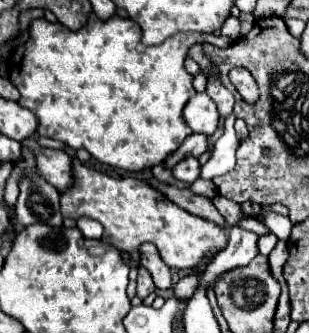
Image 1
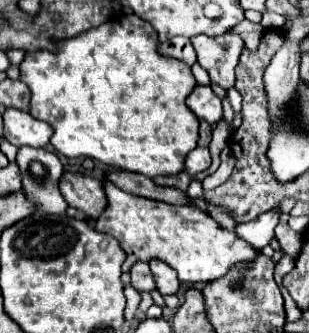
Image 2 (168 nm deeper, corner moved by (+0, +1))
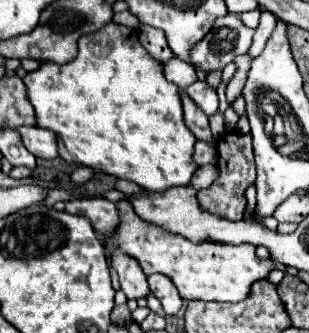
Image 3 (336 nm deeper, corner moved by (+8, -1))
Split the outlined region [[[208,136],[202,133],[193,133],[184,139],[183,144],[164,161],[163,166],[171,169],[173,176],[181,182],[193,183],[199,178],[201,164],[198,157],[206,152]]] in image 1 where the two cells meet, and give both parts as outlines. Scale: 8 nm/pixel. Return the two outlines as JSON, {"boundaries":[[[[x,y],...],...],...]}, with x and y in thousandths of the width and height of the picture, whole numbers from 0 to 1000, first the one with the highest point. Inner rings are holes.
{"boundaries":[[[[625,399],[595,417],[592,432],[553,462],[553,471],[531,483],[528,498],[544,508],[563,505],[576,486],[595,480],[605,468],[641,474],[667,456],[673,438],[673,408],[654,399]]],[[[605,468],[595,480],[576,486],[563,505],[553,505],[553,517],[573,541],[625,550],[650,520],[650,492],[641,483],[641,474],[628,468]]]]}

